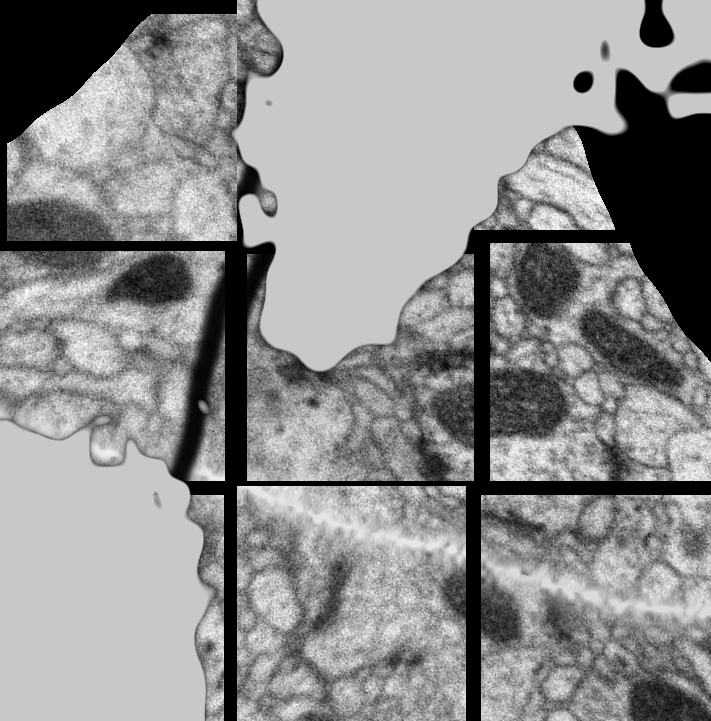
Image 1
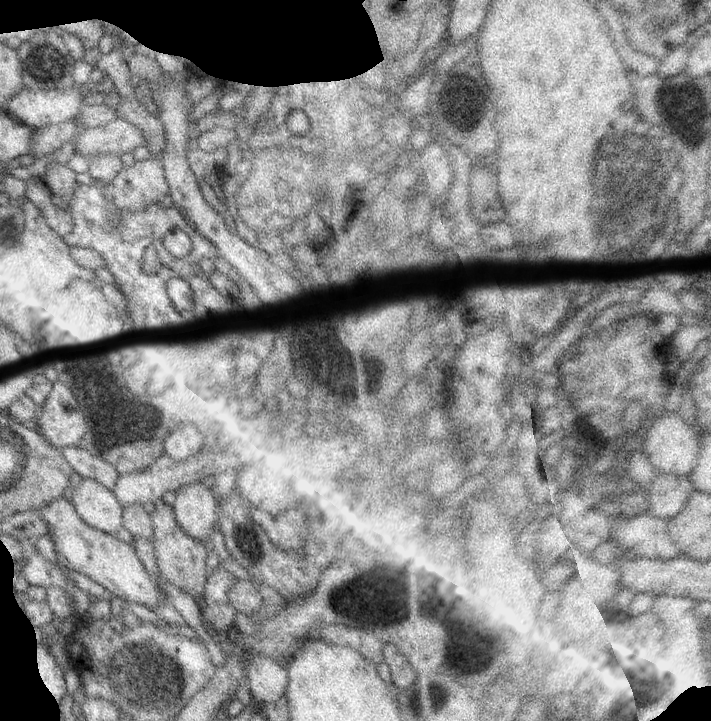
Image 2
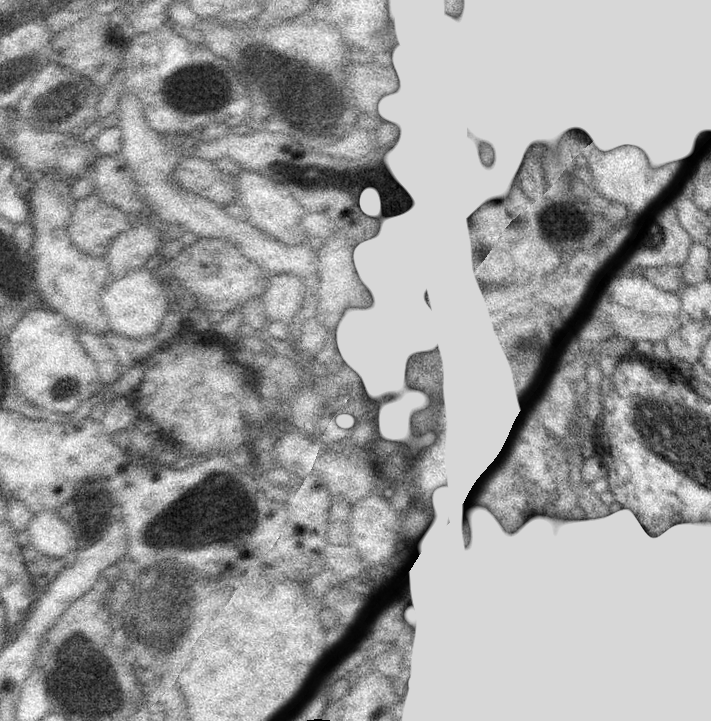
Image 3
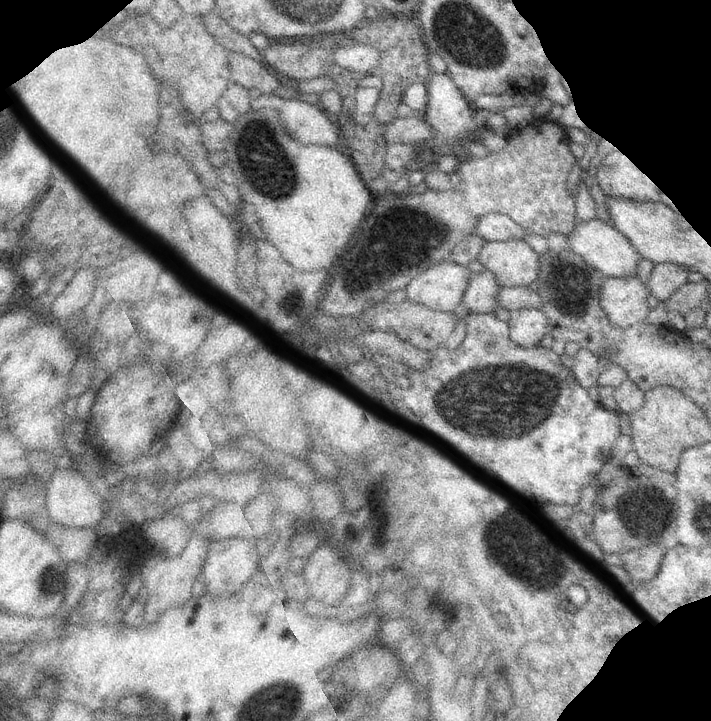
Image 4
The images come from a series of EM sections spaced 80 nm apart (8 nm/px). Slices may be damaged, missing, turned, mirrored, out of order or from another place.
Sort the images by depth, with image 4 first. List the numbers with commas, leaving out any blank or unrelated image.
4, 1, 3, 2

